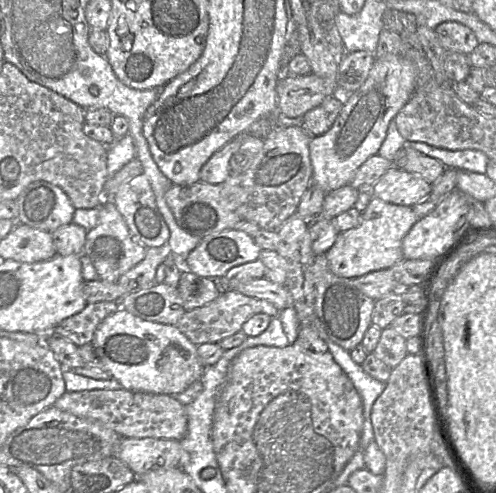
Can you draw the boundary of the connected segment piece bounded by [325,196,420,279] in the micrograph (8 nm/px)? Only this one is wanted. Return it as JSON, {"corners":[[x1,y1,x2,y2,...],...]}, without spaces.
{"corners":[[371,196,360,224,339,232,334,245,326,252,330,270,339,277,354,279,365,274,389,269,404,260,402,241,420,218,410,206,390,204]]}

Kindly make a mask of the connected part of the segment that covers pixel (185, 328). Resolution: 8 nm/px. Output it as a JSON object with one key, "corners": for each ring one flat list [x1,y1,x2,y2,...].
{"corners":[[222,290,221,294,207,305,185,312,175,326,195,345,219,343,222,339,240,332,243,324,259,313,276,317,280,311,267,300,249,297,235,290]]}

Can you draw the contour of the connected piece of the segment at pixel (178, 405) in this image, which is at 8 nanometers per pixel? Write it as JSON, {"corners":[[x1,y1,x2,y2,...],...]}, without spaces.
{"corners":[[84,390,65,392,53,404,77,417,91,419,114,430,120,437,158,438,180,441,187,432,186,405,165,394,120,390]]}

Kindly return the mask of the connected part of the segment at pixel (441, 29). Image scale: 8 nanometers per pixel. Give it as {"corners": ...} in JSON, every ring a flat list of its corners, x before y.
{"corners":[[443,22,435,28,435,32,447,52,469,55,479,43,474,32,459,22]]}

